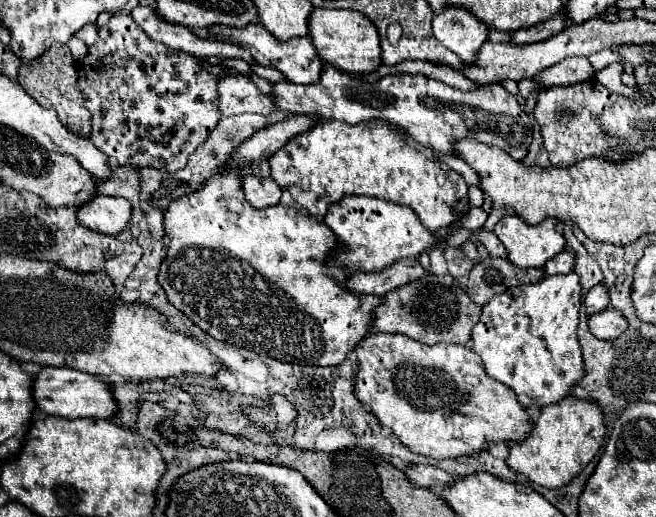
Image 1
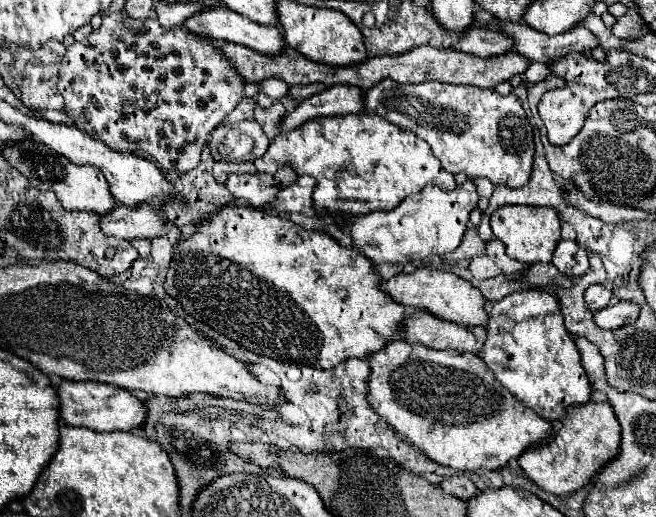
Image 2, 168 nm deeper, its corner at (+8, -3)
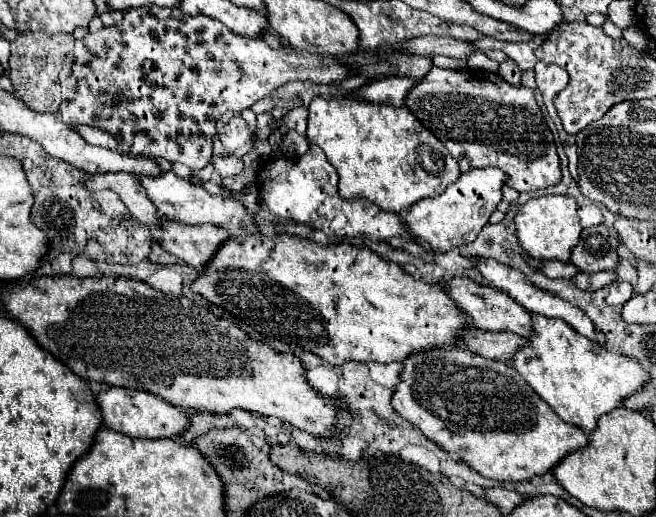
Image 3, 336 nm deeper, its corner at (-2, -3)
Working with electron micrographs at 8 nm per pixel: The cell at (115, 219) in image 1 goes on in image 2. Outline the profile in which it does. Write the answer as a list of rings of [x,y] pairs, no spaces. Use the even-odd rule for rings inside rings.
[[[118,205],[112,213],[106,213],[100,221],[102,233],[116,239],[156,239],[166,237],[172,247],[182,239],[180,227],[168,227],[168,221],[154,209],[124,209]]]

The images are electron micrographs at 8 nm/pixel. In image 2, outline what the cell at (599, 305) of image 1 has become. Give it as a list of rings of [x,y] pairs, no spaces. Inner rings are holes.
[[[590,285],[590,287],[586,289],[584,297],[586,297],[588,309],[590,309],[592,313],[596,313],[596,311],[604,309],[604,307],[610,303],[612,291],[610,291],[610,287],[606,287],[606,285]]]

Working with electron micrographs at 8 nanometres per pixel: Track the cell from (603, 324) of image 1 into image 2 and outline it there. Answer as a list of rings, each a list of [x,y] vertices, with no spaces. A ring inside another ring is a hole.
[[[618,301],[616,305],[608,305],[594,313],[594,321],[604,329],[618,329],[622,325],[634,323],[640,315],[640,305],[634,301]]]

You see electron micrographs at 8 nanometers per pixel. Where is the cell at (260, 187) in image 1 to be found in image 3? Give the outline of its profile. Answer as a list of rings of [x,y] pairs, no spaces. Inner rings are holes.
[[[214,157],[214,169],[222,177],[234,177],[244,171],[244,163],[238,157]]]

